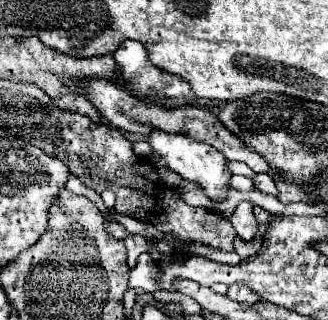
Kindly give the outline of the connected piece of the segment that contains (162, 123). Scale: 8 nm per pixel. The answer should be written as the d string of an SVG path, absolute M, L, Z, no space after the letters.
M89 79L89 81L83 81L79 85L79 91L101 111L101 115L105 117L105 121L111 125L111 127L117 127L117 129L123 129L123 131L129 131L129 133L141 133L141 135L149 135L151 131L159 129L159 131L169 131L169 133L183 133L195 141L201 141L201 143L209 143L211 147L215 147L217 151L221 151L229 161L243 161L247 163L255 173L267 173L273 181L281 179L283 177L283 171L271 167L261 155L257 155L257 151L253 151L249 145L241 143L239 137L235 137L219 119L217 115L211 111L211 109L199 109L199 107L193 107L193 105L185 105L181 109L163 109L163 107L157 107L155 103L145 103L133 95L129 95L125 89L119 89L117 85L113 83L107 83L103 79Z

